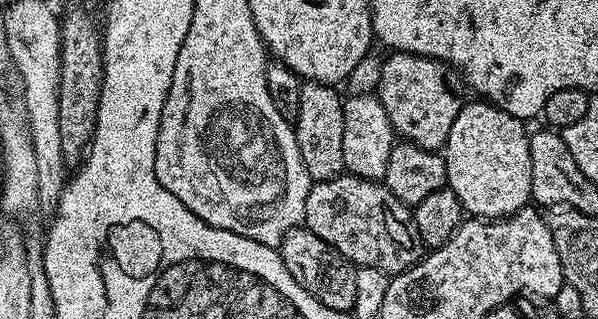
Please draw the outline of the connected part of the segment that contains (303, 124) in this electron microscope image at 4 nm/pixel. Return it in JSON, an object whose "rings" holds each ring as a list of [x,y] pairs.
{"rings":[[[305,82],[301,88],[299,116],[295,123],[295,129],[299,144],[299,156],[303,156],[303,168],[307,168],[313,182],[326,182],[346,173],[343,164],[343,112],[345,111],[345,104],[342,95],[337,95],[337,92],[334,87],[324,86],[321,82]]]}

